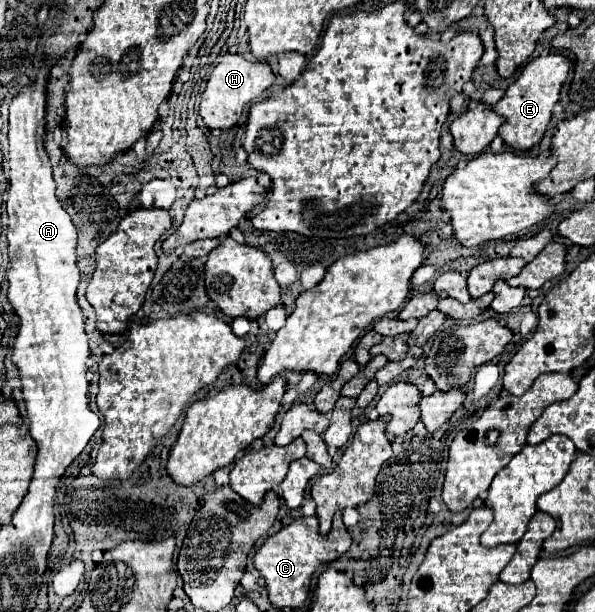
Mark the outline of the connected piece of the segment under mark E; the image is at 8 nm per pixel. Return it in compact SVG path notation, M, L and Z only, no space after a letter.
M547 54L533 58L523 70L521 76L507 88L505 96L493 106L497 114L505 118L505 124L499 128L499 136L505 144L515 150L529 150L541 142L553 114L553 106L559 100L561 86L569 74L571 60L561 54Z

